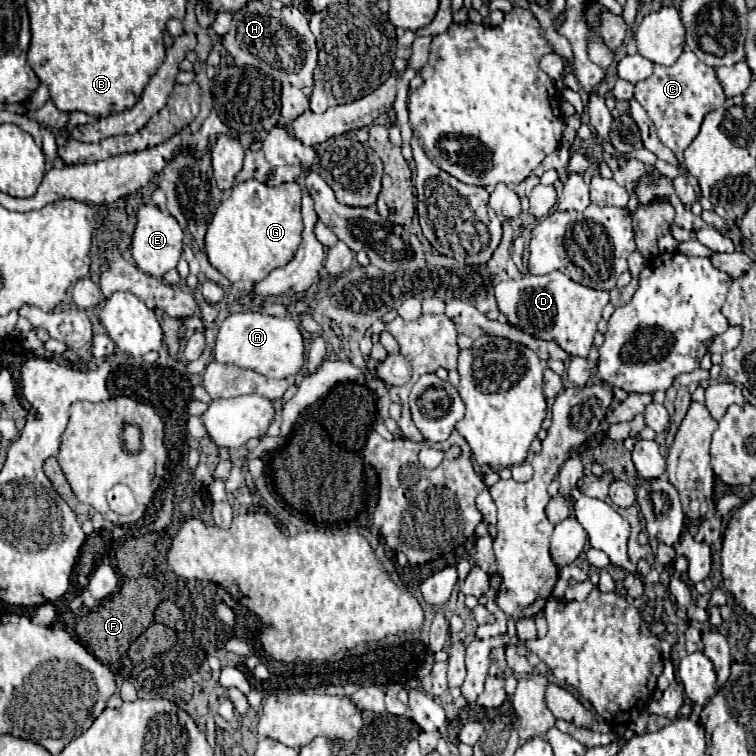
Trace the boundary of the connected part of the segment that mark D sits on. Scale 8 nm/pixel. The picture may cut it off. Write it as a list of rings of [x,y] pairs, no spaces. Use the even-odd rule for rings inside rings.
[[[553,271],[539,277],[527,273],[521,279],[503,281],[495,287],[495,297],[499,311],[507,315],[507,321],[511,325],[525,329],[525,333],[533,337],[555,341],[573,357],[589,355],[593,335],[597,333],[597,323],[601,319],[601,311],[609,303],[607,291],[597,291],[581,283],[575,283],[561,271]]]

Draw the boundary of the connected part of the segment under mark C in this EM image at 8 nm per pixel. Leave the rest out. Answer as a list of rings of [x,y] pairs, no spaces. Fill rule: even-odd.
[[[685,47],[681,57],[671,67],[655,65],[653,75],[635,85],[635,99],[645,107],[661,143],[667,145],[679,161],[683,161],[681,153],[697,137],[703,117],[709,111],[719,109],[727,97],[721,89],[721,83],[717,81],[715,69],[701,63],[697,55],[689,47]]]

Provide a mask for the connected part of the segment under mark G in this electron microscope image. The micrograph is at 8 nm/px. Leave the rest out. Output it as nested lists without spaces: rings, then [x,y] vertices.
[[[257,179],[239,181],[213,215],[205,235],[205,251],[211,265],[231,283],[257,283],[293,259],[301,243],[301,229],[301,187],[295,181],[279,187],[267,187]]]

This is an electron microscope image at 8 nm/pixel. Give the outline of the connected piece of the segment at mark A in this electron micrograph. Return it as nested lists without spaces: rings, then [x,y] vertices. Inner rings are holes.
[[[243,311],[229,315],[221,323],[213,355],[219,363],[241,365],[271,379],[289,379],[301,369],[305,347],[299,325],[291,317],[279,319],[259,311]]]

